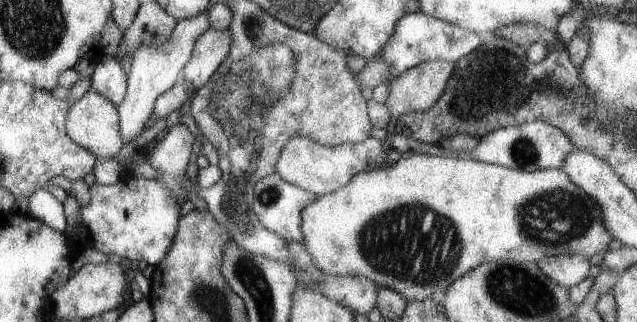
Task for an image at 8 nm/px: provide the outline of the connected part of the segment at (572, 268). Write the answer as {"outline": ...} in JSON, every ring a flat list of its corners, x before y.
{"outline":[[542,256,536,263,549,280,567,289,587,279,591,268,590,262,581,256]]}

